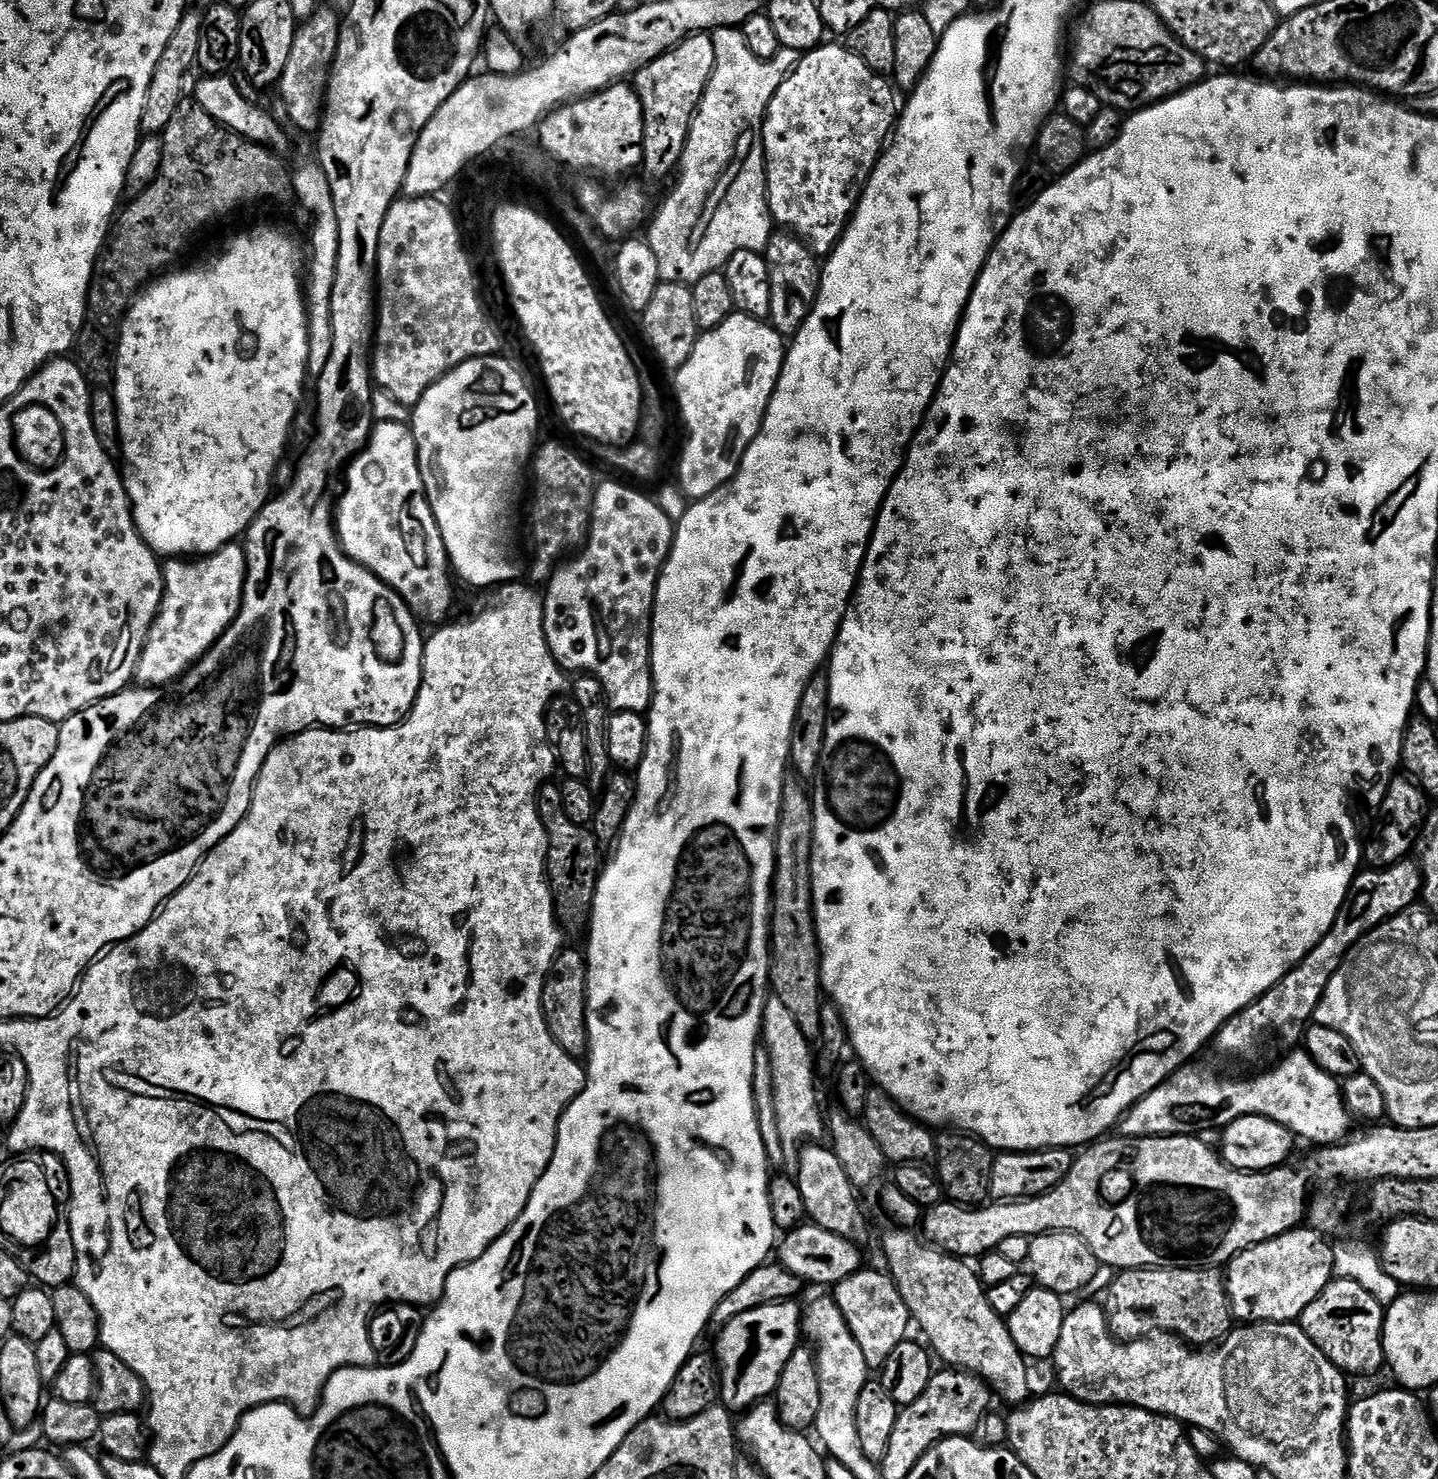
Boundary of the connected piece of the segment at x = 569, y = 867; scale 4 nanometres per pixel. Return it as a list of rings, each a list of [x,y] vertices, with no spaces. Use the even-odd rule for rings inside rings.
[[[549,782],[540,787],[536,797],[536,809],[542,826],[548,835],[548,884],[552,888],[552,903],[556,906],[557,921],[565,933],[583,933],[590,923],[592,903],[600,881],[602,845],[596,841],[591,827],[570,822],[566,810],[562,810],[560,784]]]

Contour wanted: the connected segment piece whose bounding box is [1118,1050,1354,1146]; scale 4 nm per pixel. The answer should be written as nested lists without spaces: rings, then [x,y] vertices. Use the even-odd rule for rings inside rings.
[[[1303,1050],[1289,1051],[1280,1062],[1277,1068],[1249,1080],[1223,1080],[1218,1073],[1196,1064],[1200,1062],[1189,1062],[1129,1110],[1118,1125],[1119,1135],[1190,1136],[1199,1133],[1199,1128],[1222,1130],[1243,1116],[1261,1116],[1288,1128],[1293,1137],[1309,1140],[1312,1146],[1331,1146],[1349,1139],[1354,1117],[1344,1104],[1341,1081],[1322,1070]]]

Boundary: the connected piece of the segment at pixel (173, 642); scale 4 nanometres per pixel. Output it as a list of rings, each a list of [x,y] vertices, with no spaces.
[[[233,542],[199,558],[172,558],[163,565],[164,600],[160,604],[160,612],[148,631],[140,661],[136,667],[135,683],[140,686],[168,686],[179,680],[194,664],[216,644],[216,639],[232,625],[232,619],[238,614],[244,579],[248,573],[248,563],[244,557],[244,549]]]

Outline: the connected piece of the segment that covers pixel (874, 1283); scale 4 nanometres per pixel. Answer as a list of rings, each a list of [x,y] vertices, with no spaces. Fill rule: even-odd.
[[[861,1270],[834,1285],[834,1299],[838,1310],[842,1310],[842,1318],[846,1318],[846,1326],[850,1326],[850,1334],[854,1334],[854,1342],[862,1346],[869,1369],[883,1369],[890,1354],[894,1354],[894,1346],[901,1344],[909,1335],[908,1307],[906,1302],[902,1302],[902,1294],[898,1294],[898,1286],[887,1271]]]

